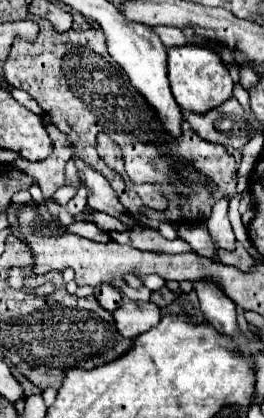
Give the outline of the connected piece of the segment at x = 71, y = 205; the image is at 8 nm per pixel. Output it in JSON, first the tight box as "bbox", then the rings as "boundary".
{"bbox":[66,172,86,218],"boundary":[[[78,172],[78,177],[80,178],[80,190],[78,190],[78,194],[66,204],[66,210],[68,210],[68,214],[72,216],[72,218],[76,218],[84,208],[86,208],[86,188],[84,188],[84,175],[82,172]]]}

